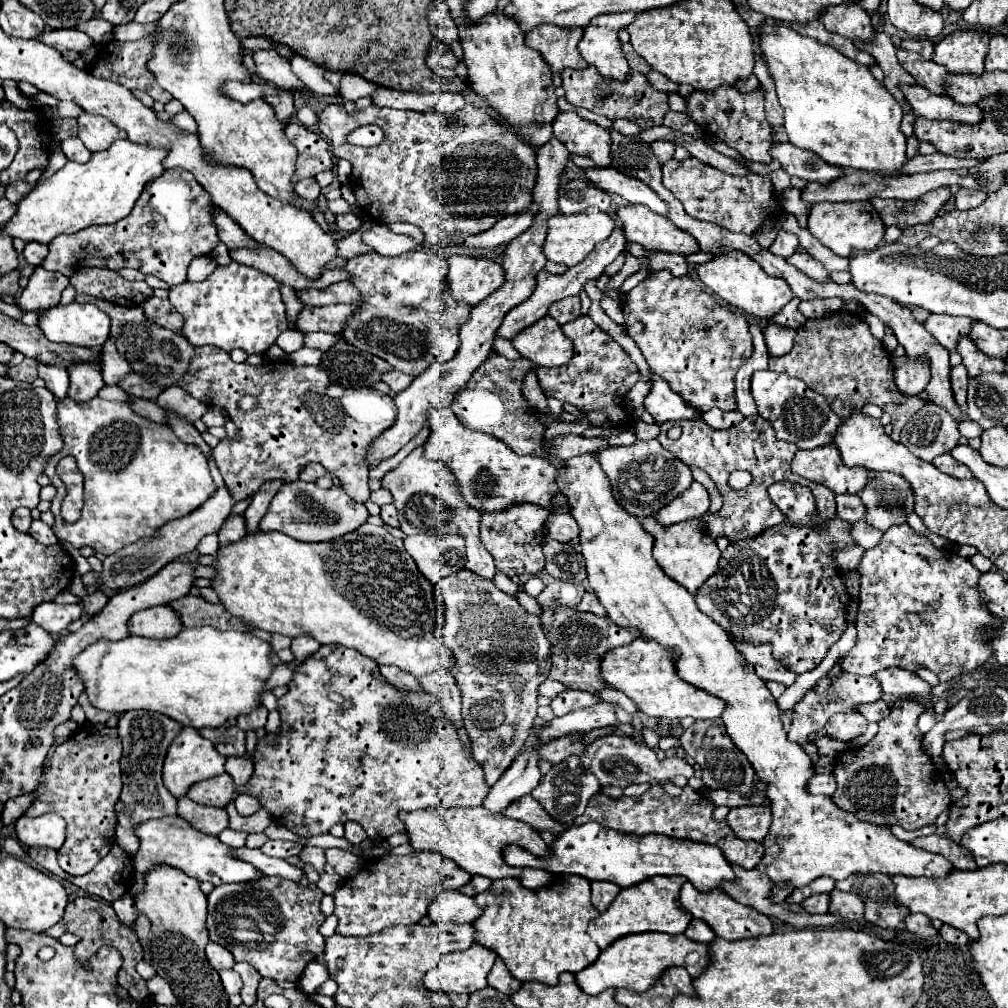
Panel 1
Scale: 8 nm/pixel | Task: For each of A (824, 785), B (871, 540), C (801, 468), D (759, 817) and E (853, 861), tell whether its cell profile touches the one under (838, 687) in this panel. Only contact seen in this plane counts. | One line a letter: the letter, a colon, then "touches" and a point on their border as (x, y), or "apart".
A: apart
B: apart
C: apart
D: apart
E: touches (791, 740)

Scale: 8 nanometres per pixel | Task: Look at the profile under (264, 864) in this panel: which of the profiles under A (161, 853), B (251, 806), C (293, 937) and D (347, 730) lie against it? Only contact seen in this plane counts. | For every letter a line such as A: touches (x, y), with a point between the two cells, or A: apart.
A: touches (247, 863)
B: apart
C: touches (282, 877)
D: apart

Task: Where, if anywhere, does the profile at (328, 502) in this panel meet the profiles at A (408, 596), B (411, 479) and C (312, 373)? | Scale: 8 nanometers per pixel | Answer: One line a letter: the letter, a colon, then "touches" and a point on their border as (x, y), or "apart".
A: touches (308, 541)
B: apart
C: touches (350, 497)

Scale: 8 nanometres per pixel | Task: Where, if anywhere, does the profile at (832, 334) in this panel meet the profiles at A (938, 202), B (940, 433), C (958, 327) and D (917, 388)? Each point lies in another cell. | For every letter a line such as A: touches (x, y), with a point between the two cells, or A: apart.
A: apart
B: touches (911, 417)
C: apart
D: touches (899, 390)

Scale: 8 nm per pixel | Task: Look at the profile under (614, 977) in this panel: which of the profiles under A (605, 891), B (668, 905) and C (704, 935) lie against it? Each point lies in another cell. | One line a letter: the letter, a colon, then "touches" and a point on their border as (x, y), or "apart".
A: apart
B: touches (642, 932)
C: touches (693, 940)

